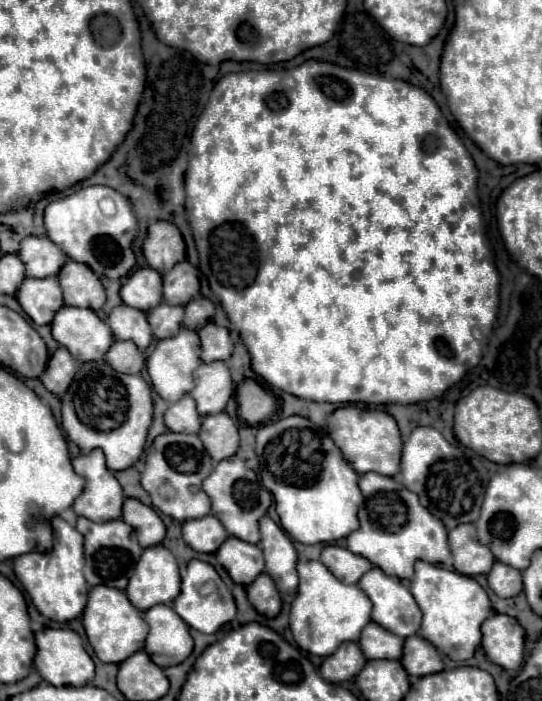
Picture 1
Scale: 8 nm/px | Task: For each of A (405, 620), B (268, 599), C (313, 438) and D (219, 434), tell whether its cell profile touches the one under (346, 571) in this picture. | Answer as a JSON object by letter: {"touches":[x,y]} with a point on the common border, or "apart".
{"A":{"touches":[365,573]},"B":"apart","C":{"touches":[333,542]},"D":"apart"}

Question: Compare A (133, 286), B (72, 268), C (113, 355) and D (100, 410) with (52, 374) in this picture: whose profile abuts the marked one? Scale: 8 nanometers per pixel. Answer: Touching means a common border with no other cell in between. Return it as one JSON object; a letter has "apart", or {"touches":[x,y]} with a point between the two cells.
{"A":"apart","B":"apart","C":"apart","D":{"touches":[71,381]}}

